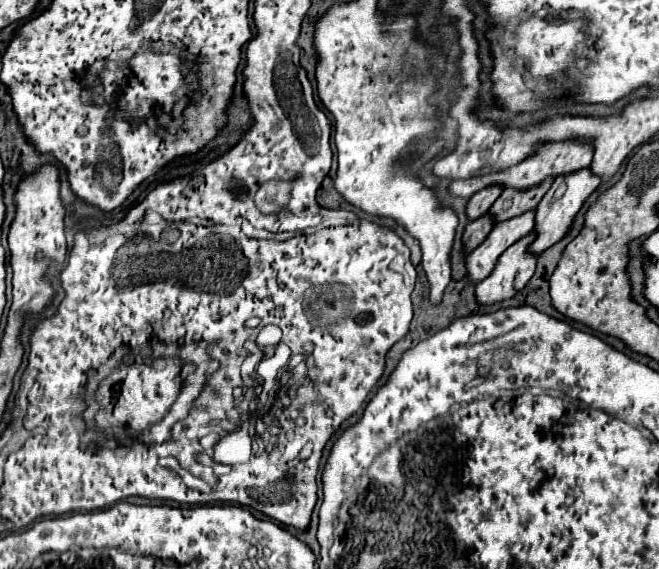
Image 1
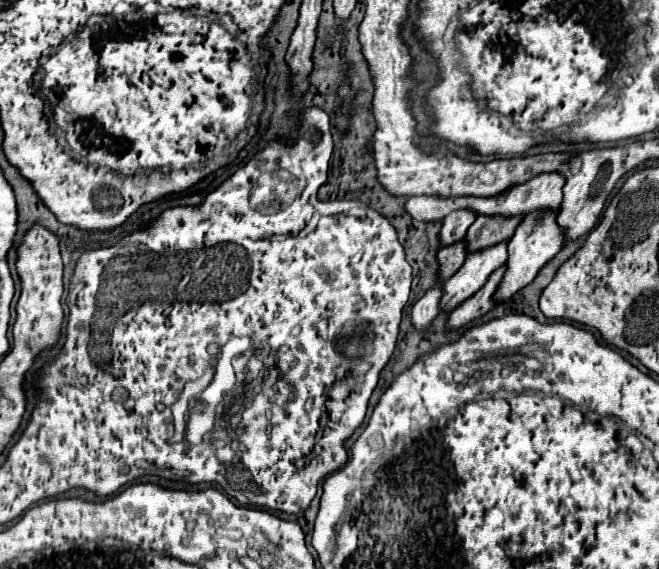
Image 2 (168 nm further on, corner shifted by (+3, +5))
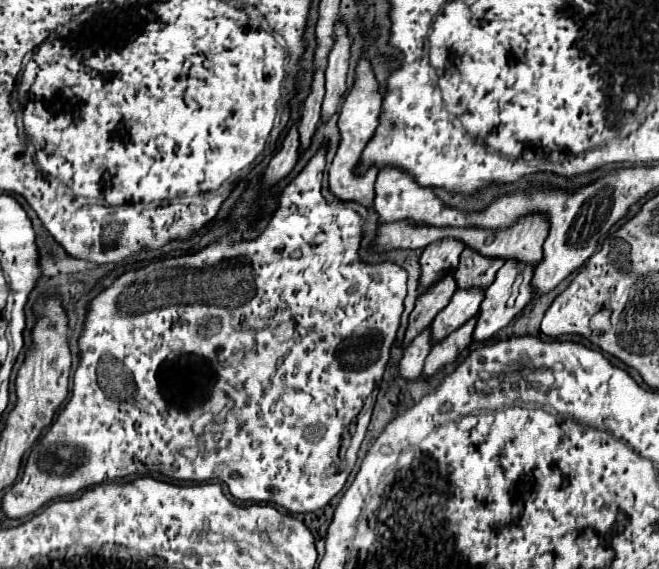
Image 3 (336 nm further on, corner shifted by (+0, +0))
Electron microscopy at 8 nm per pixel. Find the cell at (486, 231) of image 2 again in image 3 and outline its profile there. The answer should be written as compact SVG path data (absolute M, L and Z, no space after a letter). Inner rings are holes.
M464 249L460 255L460 265L454 273L458 287L482 287L486 289L496 271L504 265L504 261L490 261L490 257L478 257L474 249Z

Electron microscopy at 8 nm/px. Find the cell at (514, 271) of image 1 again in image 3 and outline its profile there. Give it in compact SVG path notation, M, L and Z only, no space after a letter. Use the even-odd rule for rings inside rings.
M478 315L470 317L470 321L466 321L466 325L462 325L462 329L456 329L454 333L450 333L450 337L446 337L446 341L438 341L438 345L432 345L432 351L426 357L426 365L424 365L426 375L434 375L442 365L452 363L462 353L462 349L472 343L476 319L478 319Z

